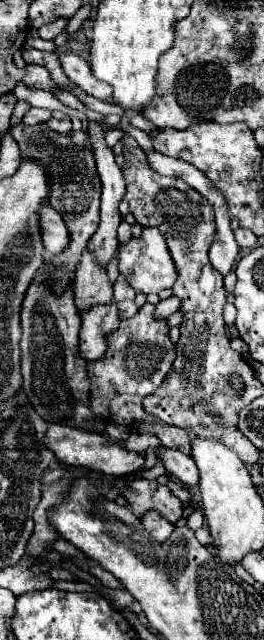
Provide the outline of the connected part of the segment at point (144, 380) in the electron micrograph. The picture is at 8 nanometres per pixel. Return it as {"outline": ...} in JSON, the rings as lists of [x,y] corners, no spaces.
{"outline":[[[145,303],[135,317],[121,321],[119,329],[111,333],[111,337],[107,337],[109,349],[103,355],[103,359],[87,365],[87,377],[91,379],[89,405],[91,411],[99,415],[105,423],[119,423],[139,433],[153,433],[163,441],[165,447],[189,453],[191,435],[183,429],[159,423],[155,417],[147,415],[141,405],[145,395],[159,389],[175,361],[175,345],[169,339],[169,325],[165,319],[157,321],[153,317],[153,311],[155,307]]]}

